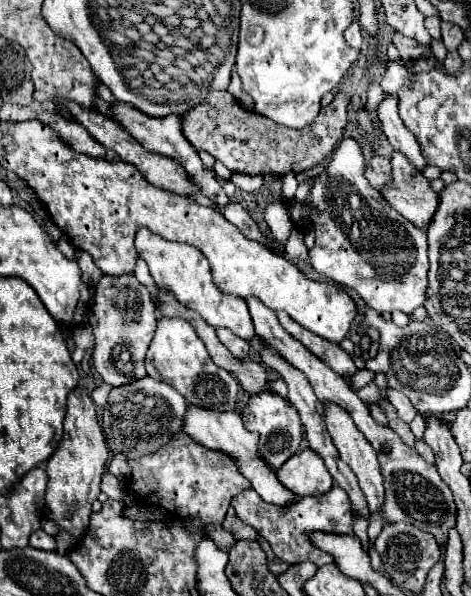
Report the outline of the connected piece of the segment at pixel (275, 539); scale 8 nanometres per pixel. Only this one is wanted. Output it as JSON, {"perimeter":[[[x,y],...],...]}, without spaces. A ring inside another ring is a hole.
{"perimeter":[[[334,485],[324,495],[300,497],[294,503],[284,505],[284,507],[270,505],[270,503],[262,501],[262,497],[254,489],[248,489],[232,499],[232,507],[234,507],[238,519],[242,519],[250,527],[254,527],[270,543],[274,555],[280,561],[286,561],[290,565],[302,563],[302,561],[312,561],[318,567],[334,563],[332,555],[326,555],[326,551],[318,551],[312,547],[314,543],[312,543],[310,535],[314,531],[334,533],[334,535],[350,535],[352,533],[352,503],[350,503],[346,491],[338,485]]]}

